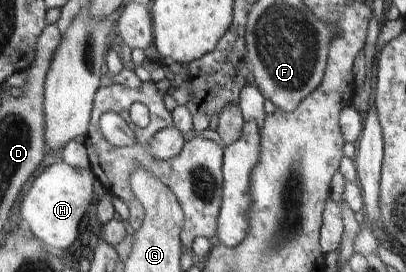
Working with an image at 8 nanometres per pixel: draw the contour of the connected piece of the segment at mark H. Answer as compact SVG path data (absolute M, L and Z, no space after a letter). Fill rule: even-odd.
M64 161L48 165L22 195L20 218L28 223L35 239L44 246L65 250L80 237L83 229L83 217L92 211L92 194L97 178L90 168L76 168Z

